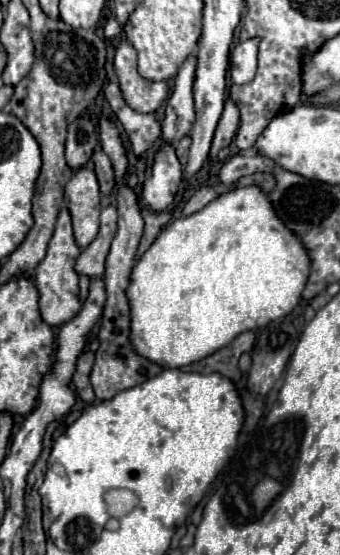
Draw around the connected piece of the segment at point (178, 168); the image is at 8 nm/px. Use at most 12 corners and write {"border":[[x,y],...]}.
{"border":[[172,145],[154,153],[142,185],[152,211],[172,205],[180,189],[182,165]]}

